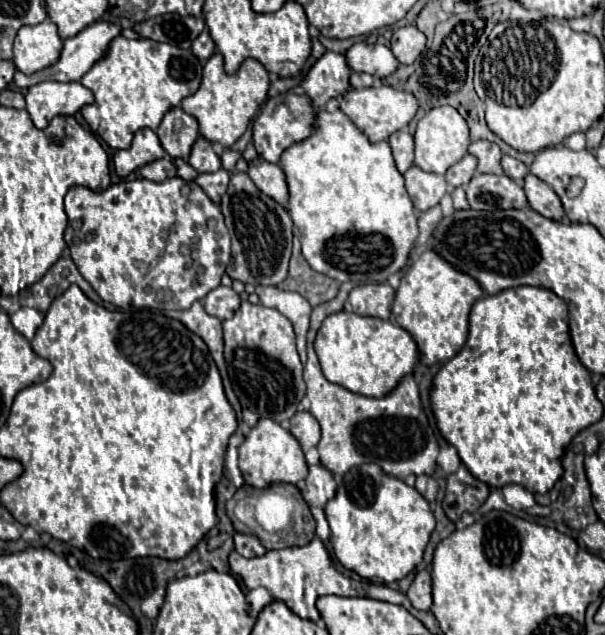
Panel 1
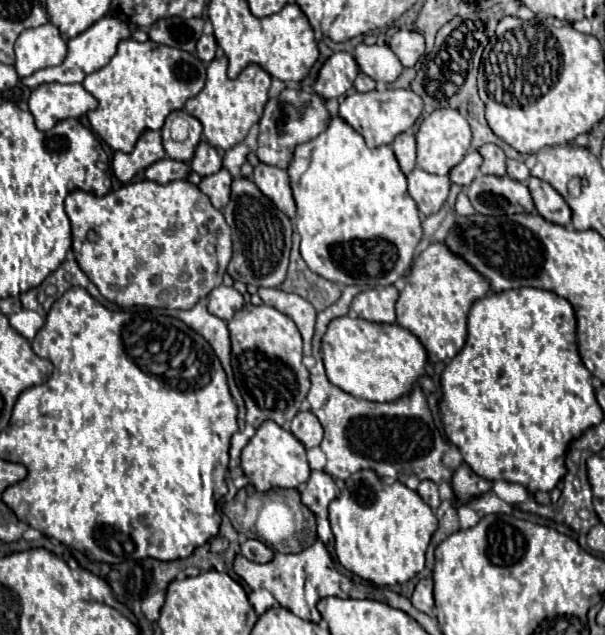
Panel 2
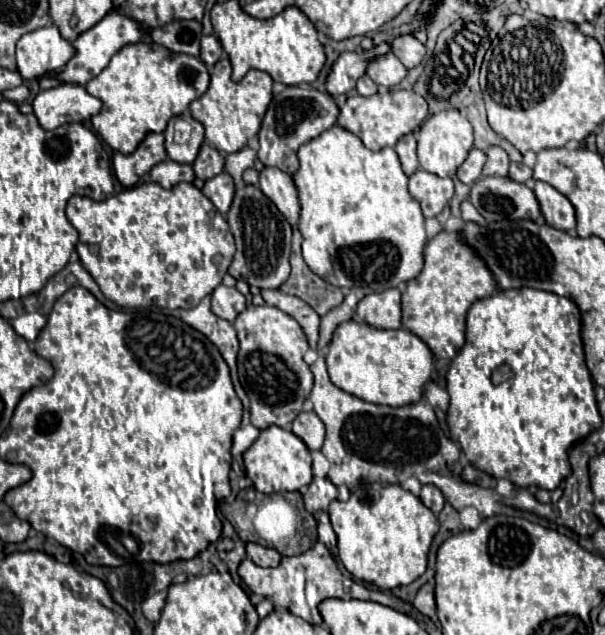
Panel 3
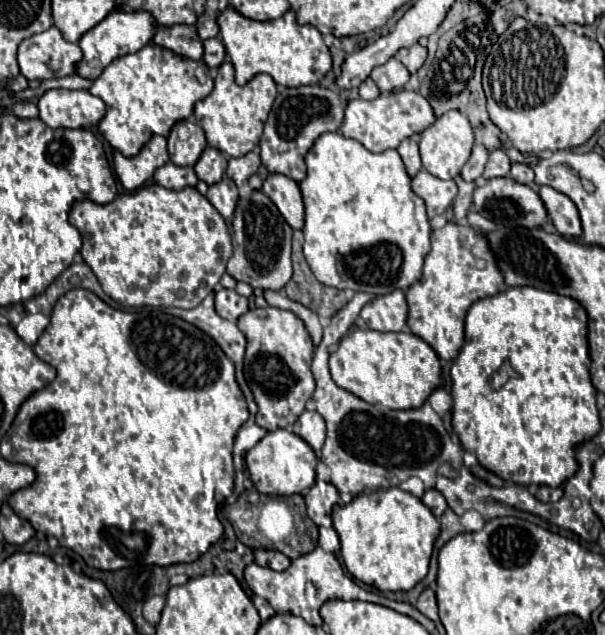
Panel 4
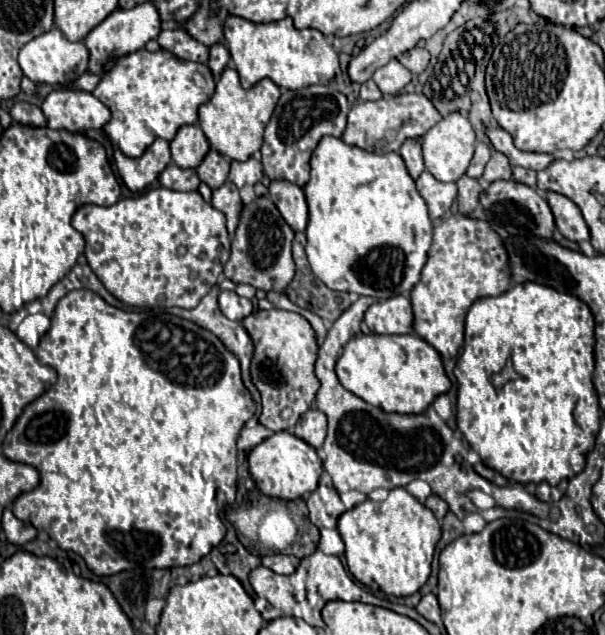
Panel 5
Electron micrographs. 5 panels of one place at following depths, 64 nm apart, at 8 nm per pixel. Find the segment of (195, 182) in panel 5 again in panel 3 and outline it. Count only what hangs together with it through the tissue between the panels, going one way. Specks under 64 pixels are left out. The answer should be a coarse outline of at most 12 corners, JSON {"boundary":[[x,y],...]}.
{"boundary":[[164,160],[150,180],[164,188],[194,182],[190,164]]}

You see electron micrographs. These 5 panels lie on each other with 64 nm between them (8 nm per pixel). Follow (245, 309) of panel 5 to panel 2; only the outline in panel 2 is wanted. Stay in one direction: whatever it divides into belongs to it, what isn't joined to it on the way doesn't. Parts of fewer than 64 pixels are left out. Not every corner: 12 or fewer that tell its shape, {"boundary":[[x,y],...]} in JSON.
{"boundary":[[218,286],[208,294],[208,312],[232,320],[244,306],[236,288]]}

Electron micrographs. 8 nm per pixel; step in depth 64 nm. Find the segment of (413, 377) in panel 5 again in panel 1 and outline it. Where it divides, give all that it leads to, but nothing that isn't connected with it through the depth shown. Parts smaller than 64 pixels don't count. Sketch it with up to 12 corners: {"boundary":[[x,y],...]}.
{"boundary":[[324,320],[314,346],[330,382],[370,398],[420,362],[392,320]]}

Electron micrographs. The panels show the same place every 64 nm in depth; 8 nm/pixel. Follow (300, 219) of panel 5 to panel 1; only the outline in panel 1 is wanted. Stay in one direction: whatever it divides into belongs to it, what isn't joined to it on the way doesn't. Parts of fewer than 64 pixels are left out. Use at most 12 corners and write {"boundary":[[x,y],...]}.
{"boundary":[[250,162],[248,176],[288,208],[288,182],[278,164]]}

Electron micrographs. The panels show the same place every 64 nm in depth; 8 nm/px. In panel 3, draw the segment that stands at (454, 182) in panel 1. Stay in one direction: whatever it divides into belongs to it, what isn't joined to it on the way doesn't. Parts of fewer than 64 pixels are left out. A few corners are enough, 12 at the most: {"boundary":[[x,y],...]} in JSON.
{"boundary":[[472,148],[456,176],[474,184],[486,164],[486,152]]}

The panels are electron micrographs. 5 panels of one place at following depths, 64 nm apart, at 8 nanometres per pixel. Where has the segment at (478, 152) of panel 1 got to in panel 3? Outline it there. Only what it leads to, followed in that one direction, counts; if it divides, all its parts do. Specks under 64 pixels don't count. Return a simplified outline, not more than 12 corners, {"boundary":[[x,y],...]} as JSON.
{"boundary":[[502,148],[486,150],[482,176],[508,176],[508,154]]}

